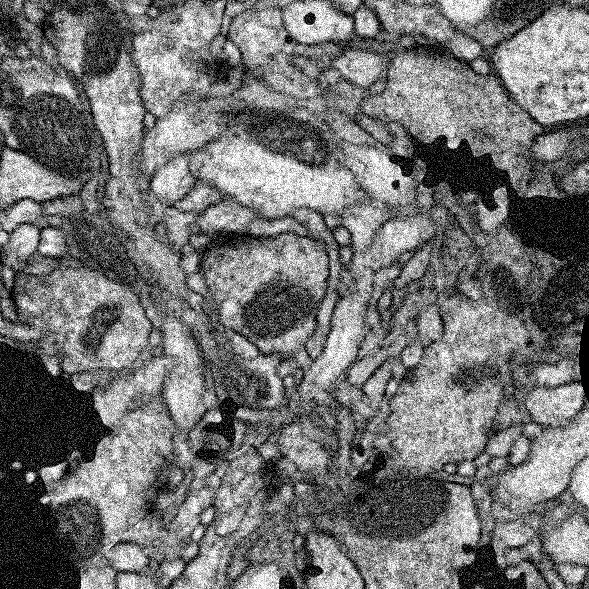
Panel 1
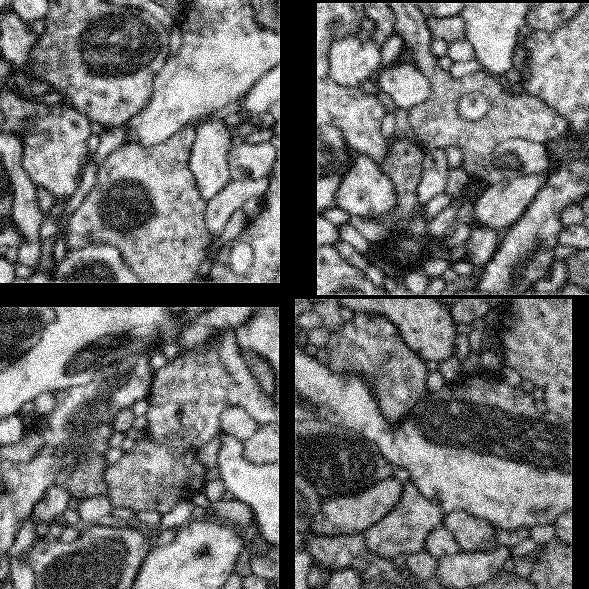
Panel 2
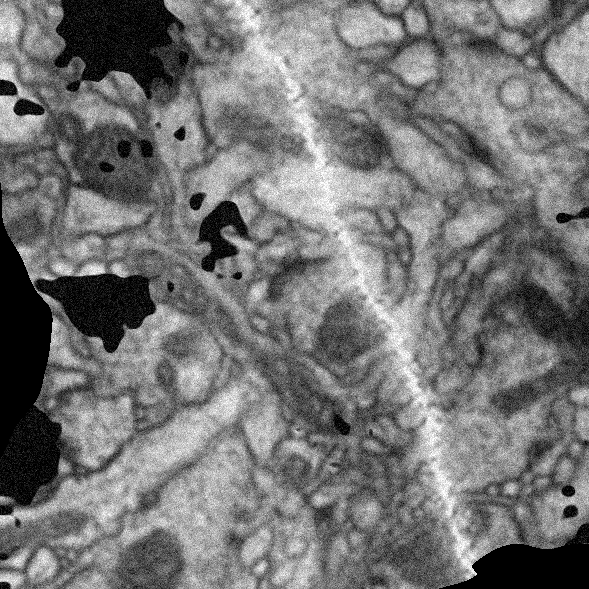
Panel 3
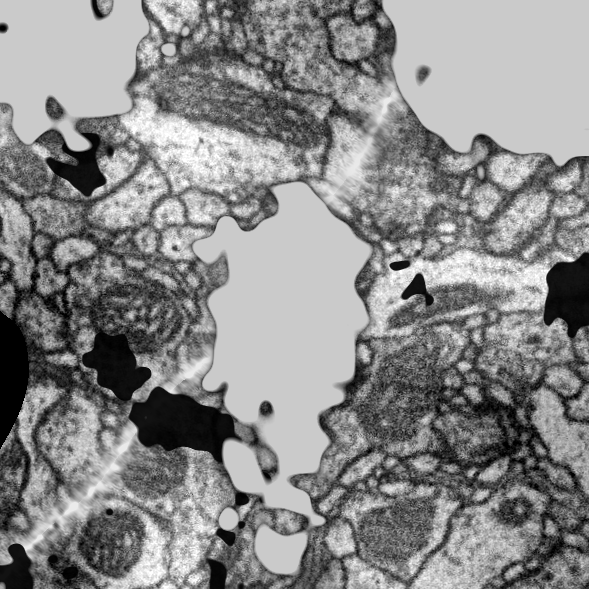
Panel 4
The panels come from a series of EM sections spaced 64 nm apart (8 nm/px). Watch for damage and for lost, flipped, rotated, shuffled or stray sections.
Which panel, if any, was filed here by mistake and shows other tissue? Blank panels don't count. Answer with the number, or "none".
none

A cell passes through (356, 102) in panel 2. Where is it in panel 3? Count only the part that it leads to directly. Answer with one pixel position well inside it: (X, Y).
(309, 29)

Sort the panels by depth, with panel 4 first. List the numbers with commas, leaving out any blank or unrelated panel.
4, 2, 3, 1

